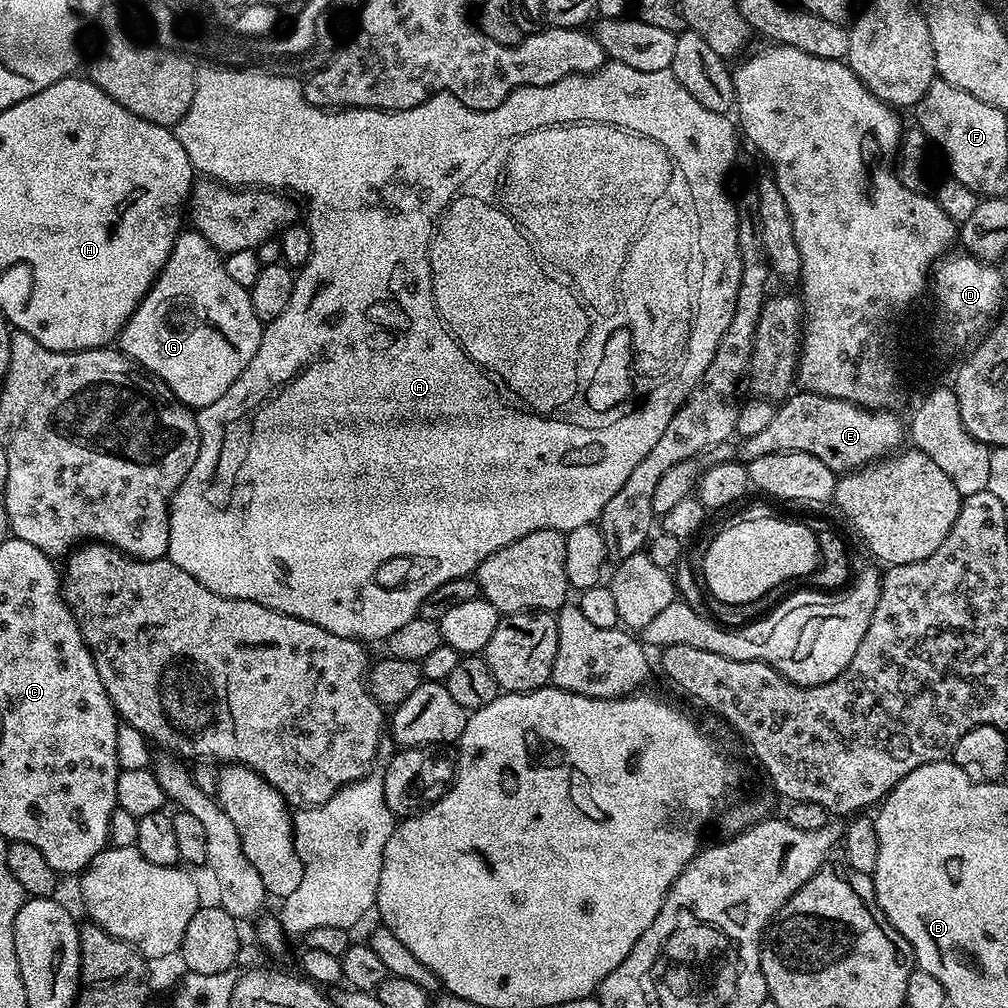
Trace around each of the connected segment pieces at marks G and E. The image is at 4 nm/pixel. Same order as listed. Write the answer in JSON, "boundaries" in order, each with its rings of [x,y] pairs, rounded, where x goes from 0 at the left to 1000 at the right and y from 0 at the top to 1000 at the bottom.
{"boundaries":[[[[193,228],[180,229],[169,248],[169,256],[161,264],[151,287],[139,298],[139,303],[129,312],[125,323],[117,334],[118,348],[134,359],[144,369],[162,379],[179,400],[197,407],[216,399],[228,383],[248,363],[256,351],[256,339],[262,330],[262,321],[252,312],[247,287],[236,284],[222,267],[222,254],[215,250],[200,232]]],[[[790,387],[771,404],[768,416],[755,429],[737,434],[737,455],[743,457],[756,454],[756,450],[795,448],[808,450],[808,454],[819,458],[825,468],[836,470],[894,447],[896,437],[899,437],[898,418],[893,418],[885,407],[856,405],[846,397]]]]}

